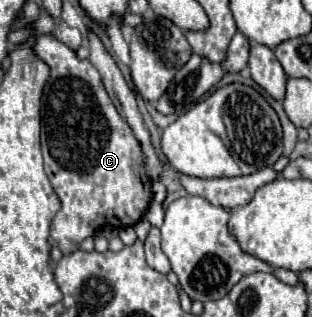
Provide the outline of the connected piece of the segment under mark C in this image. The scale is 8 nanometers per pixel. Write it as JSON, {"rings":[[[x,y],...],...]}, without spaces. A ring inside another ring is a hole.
{"rings":[[[40,34],[34,40],[34,54],[44,60],[50,68],[50,78],[44,86],[42,94],[42,154],[44,154],[44,170],[52,182],[54,192],[62,200],[62,208],[52,220],[50,228],[50,246],[58,246],[62,254],[76,252],[80,244],[92,236],[96,228],[102,224],[110,224],[114,228],[126,228],[136,224],[150,206],[150,178],[144,168],[144,156],[140,142],[132,134],[128,122],[120,116],[116,106],[112,104],[98,70],[90,64],[90,60],[80,60],[74,50],[56,40],[52,34]]]}

